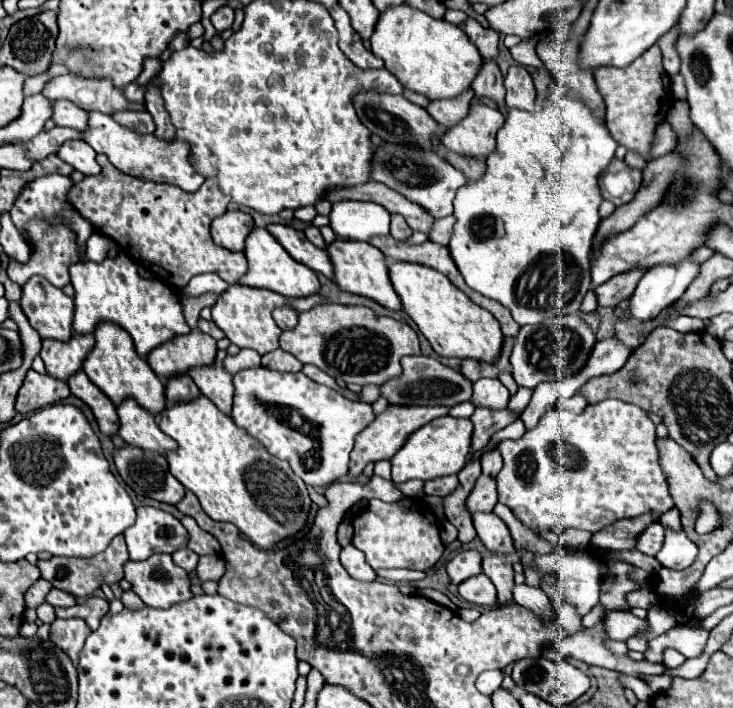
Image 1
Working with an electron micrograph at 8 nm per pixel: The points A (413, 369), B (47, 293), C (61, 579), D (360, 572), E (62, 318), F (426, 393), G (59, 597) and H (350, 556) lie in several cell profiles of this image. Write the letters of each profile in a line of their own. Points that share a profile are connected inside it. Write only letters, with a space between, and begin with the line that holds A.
A F
B E
C
D H
G

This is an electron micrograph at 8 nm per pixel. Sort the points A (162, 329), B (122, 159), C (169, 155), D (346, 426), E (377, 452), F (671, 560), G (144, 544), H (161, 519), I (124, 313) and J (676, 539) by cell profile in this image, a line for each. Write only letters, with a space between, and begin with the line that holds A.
A I
B C
D
E
F J
G H

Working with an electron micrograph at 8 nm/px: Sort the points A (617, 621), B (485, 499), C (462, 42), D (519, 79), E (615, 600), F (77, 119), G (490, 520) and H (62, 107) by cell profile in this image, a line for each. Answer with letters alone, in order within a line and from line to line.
A
B
C
D
E
F H
G

